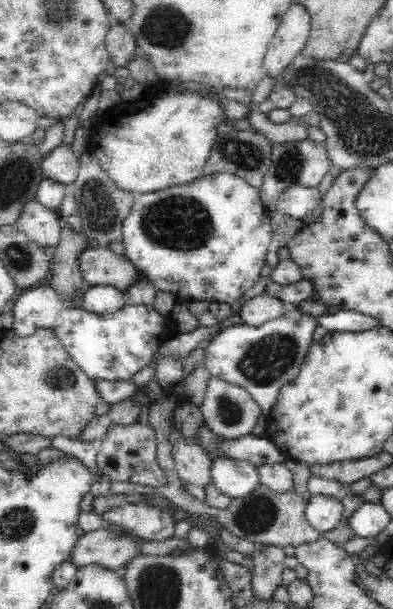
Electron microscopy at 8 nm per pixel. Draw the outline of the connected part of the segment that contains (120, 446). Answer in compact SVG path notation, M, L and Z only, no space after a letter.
M149 422L129 423L129 426L122 426L121 423L113 424L107 430L105 438L97 443L97 467L109 476L113 482L135 483L141 486L159 488L167 484L167 474L161 469L157 462L156 450L157 436L152 424Z

